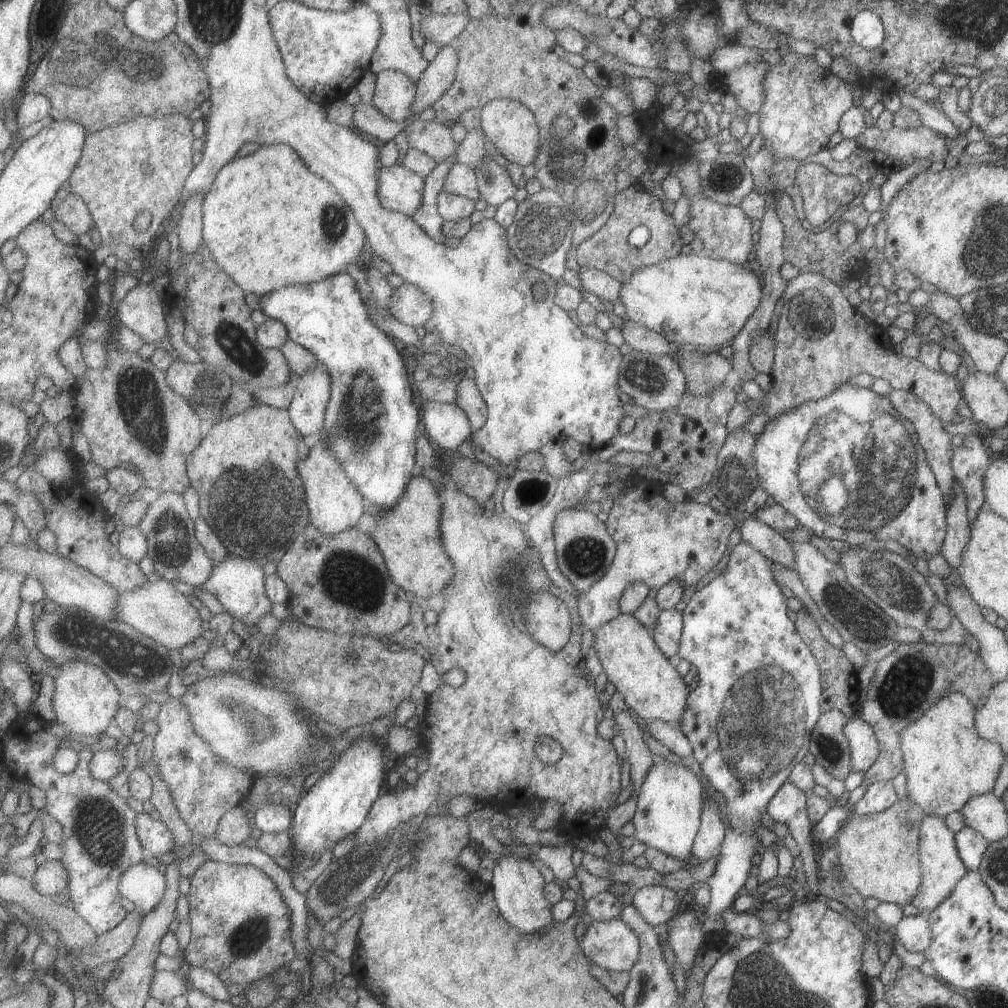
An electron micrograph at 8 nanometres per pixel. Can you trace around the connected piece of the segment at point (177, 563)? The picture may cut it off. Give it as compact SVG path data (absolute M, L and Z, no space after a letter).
M162 493L151 506L140 528L148 536L149 544L152 546L149 557L154 560L156 571L166 579L176 579L196 588L203 588L206 582L213 578L216 566L198 539L197 522L190 516L184 496Z

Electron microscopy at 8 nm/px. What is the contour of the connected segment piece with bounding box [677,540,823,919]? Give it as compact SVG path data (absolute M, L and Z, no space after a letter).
M741 542L731 548L728 553L730 562L728 569L714 578L708 586L704 586L702 590L695 592L690 598L690 602L686 603L686 609L683 611L683 632L677 651L677 659L684 659L698 668L697 676L700 677L698 687L694 692L689 692L687 704L680 722L680 730L684 737L690 742L694 755L698 764L702 768L702 774L706 776L709 784L713 789L724 795L725 804L724 811L730 822L730 829L726 829L725 840L721 845L721 852L718 855L718 863L714 875L708 880L711 887L711 900L706 906L706 919L719 919L723 917L724 912L733 906L735 900L744 892L744 884L751 874L752 857L757 854L756 844L760 841L755 837L755 830L762 823L760 822L760 813L767 810L770 800L776 795L780 786L789 780L790 774L796 764L799 764L809 752L810 738L812 730L816 727L818 720L822 714L821 710L821 673L815 660L814 654L810 648L802 641L802 638L796 631L795 624L788 618L787 598L782 594L780 586L775 582L771 567L772 562L768 558L764 558L760 552L757 552L749 543Z

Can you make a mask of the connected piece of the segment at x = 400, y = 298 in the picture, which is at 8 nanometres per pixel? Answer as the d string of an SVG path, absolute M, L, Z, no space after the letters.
M405 282L396 290L392 314L406 325L418 328L426 326L434 316L436 304L416 283Z

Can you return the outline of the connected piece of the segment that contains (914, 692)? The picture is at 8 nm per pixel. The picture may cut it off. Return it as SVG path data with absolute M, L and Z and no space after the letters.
M922 641L900 644L892 654L878 662L862 706L860 718L872 726L880 748L878 760L865 772L863 784L893 781L905 771L899 735L906 726L919 720L938 698L958 692L965 694L976 708L982 708L994 684L981 656L972 652L968 644L943 645Z

